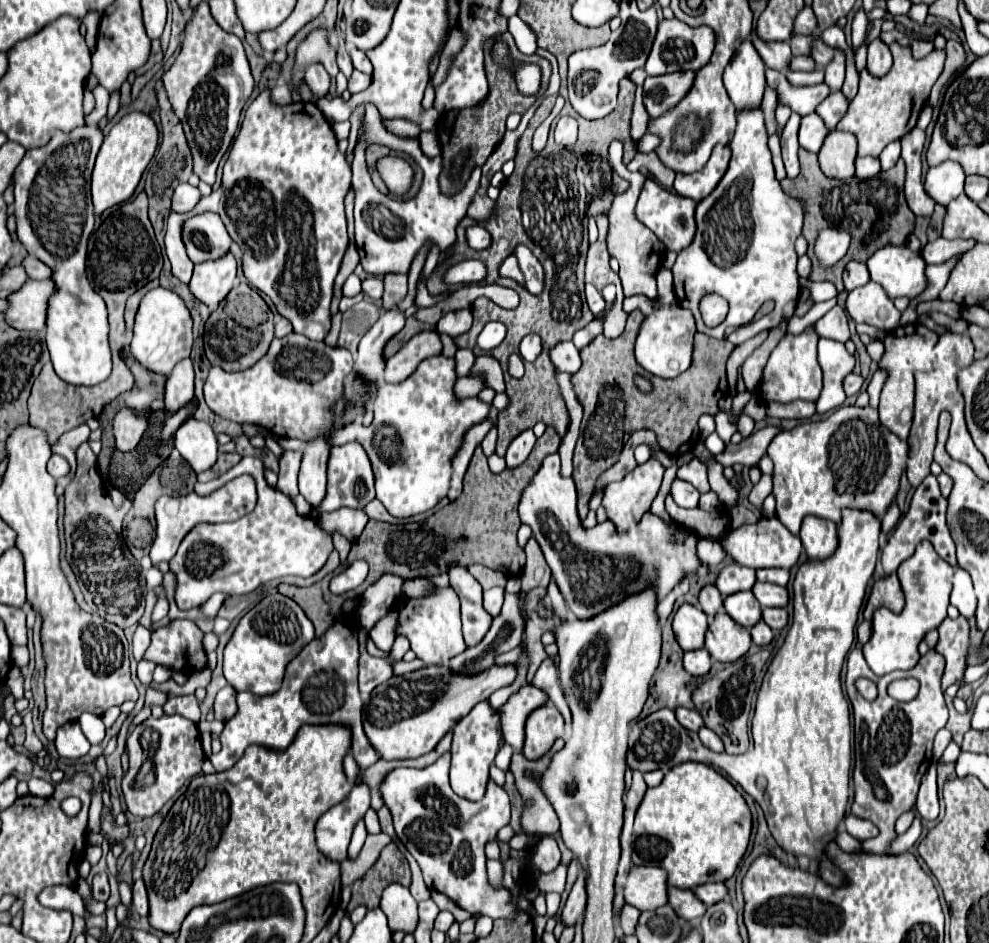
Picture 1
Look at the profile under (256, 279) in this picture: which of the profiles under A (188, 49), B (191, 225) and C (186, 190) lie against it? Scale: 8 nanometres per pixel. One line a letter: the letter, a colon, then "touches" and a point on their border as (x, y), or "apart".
A: touches (235, 135)
B: touches (199, 214)
C: touches (188, 211)

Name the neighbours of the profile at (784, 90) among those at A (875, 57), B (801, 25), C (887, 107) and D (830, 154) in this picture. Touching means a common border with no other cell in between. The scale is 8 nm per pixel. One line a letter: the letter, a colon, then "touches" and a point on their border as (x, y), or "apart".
A: apart
B: apart
C: apart
D: apart

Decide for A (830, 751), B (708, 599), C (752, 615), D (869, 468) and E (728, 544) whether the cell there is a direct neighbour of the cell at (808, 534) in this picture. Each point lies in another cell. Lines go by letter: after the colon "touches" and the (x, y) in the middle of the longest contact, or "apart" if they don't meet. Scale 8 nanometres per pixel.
A: touches (833, 551)
B: apart
C: apart
D: touches (815, 516)
E: touches (801, 543)

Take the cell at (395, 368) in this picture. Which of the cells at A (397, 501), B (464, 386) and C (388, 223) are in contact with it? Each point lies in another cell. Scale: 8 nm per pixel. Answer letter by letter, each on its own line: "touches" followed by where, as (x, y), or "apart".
A: touches (414, 372)
B: apart
C: apart

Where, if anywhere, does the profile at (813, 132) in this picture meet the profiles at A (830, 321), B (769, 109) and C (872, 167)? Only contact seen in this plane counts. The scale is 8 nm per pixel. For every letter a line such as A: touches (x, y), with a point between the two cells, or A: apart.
A: apart
B: apart
C: apart

